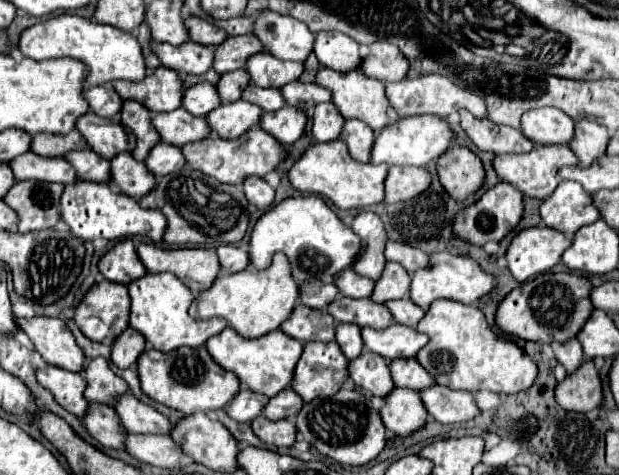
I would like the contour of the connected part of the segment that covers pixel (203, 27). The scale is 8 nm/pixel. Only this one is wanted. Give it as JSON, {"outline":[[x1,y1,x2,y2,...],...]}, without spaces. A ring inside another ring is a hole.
{"outline":[[199,16,185,18,185,26,191,34,191,40,195,40,199,44,205,44,205,46,219,46,229,38,229,34,225,30,217,28,213,22,209,22,205,18,199,18]]}

